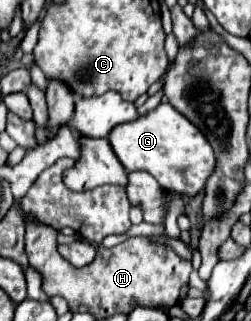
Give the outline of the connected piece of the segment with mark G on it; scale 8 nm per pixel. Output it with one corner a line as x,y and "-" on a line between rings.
159,104
147,116
139,116
129,124
119,124
109,134
109,142
127,172
147,170
157,178
161,188
175,190
181,196
197,196
203,192
207,178
217,166
215,152
207,138
169,104

